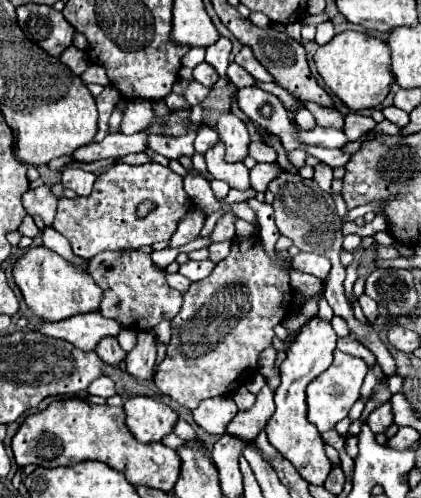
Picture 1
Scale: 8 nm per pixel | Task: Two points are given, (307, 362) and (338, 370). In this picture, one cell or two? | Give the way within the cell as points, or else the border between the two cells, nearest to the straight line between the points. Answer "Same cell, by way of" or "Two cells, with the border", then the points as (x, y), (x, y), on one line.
Two cells, with the border (321, 433), (316, 428), (316, 425), (308, 420), (306, 388), (314, 378), (317, 378), (332, 364), (334, 350), (337, 349)

